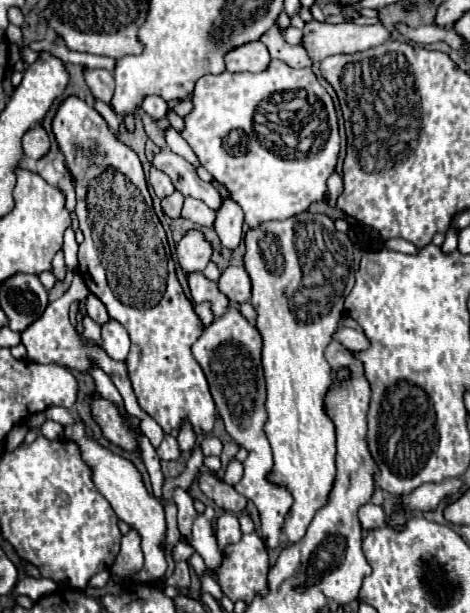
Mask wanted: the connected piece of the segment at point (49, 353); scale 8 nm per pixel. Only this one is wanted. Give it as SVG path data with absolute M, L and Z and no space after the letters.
M75 274L73 282L71 282L71 288L69 288L59 300L49 302L49 306L45 308L45 312L41 314L41 318L37 318L33 324L29 324L29 326L21 332L21 342L25 344L27 354L29 354L27 358L29 358L31 362L39 362L39 364L51 364L51 362L55 362L55 364L63 364L63 366L67 366L67 368L71 368L71 370L83 370L83 372L89 370L91 362L97 362L97 364L111 376L113 384L117 386L117 390L119 390L119 394L121 394L121 398L123 398L123 402L125 402L127 414L139 420L141 432L149 438L149 442L153 444L153 448L157 448L157 446L161 444L161 440L165 438L165 432L163 432L161 426L139 406L137 396L133 394L133 388L131 388L131 382L129 382L125 364L111 360L101 348L97 348L95 344L83 340L83 338L75 332L75 326L71 324L71 320L69 320L69 316L67 316L71 302L73 302L73 300L81 300L81 298L85 298L87 294L89 294L89 290L87 290L83 278L81 278L79 274Z

